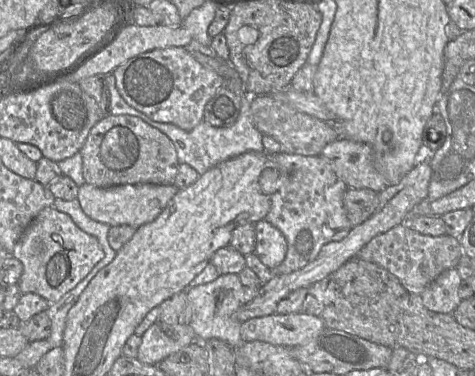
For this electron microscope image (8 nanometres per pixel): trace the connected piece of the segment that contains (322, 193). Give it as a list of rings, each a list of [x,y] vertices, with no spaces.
[[[285,152],[269,154],[273,169],[277,170],[277,180],[272,189],[266,192],[270,196],[270,210],[264,218],[284,235],[287,241],[287,252],[283,262],[273,270],[273,275],[288,274],[299,270],[312,262],[323,245],[340,241],[352,230],[343,206],[343,195],[347,185],[336,175],[331,165],[321,156],[303,156]]]

